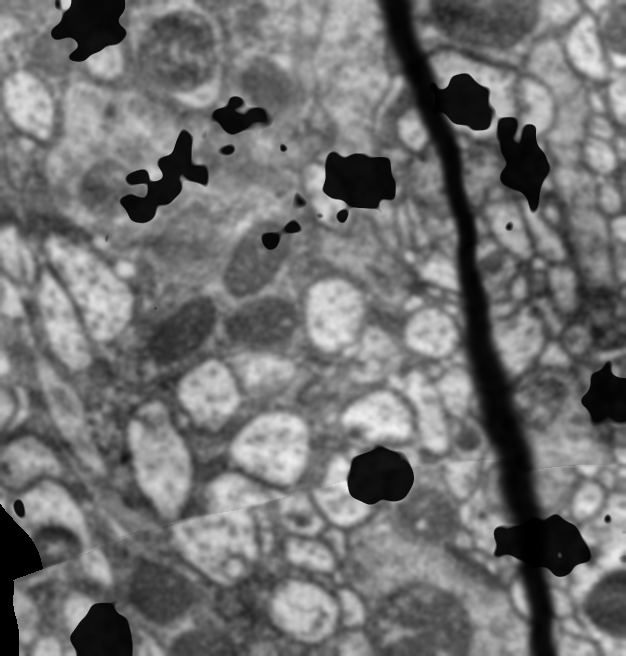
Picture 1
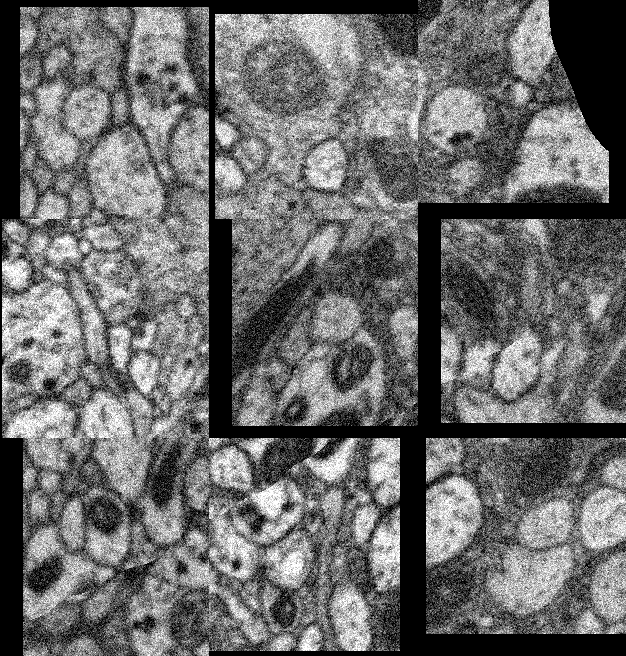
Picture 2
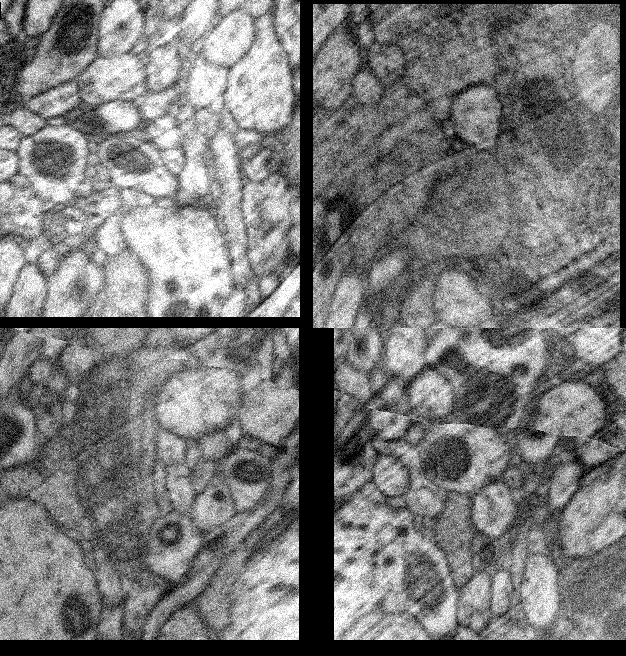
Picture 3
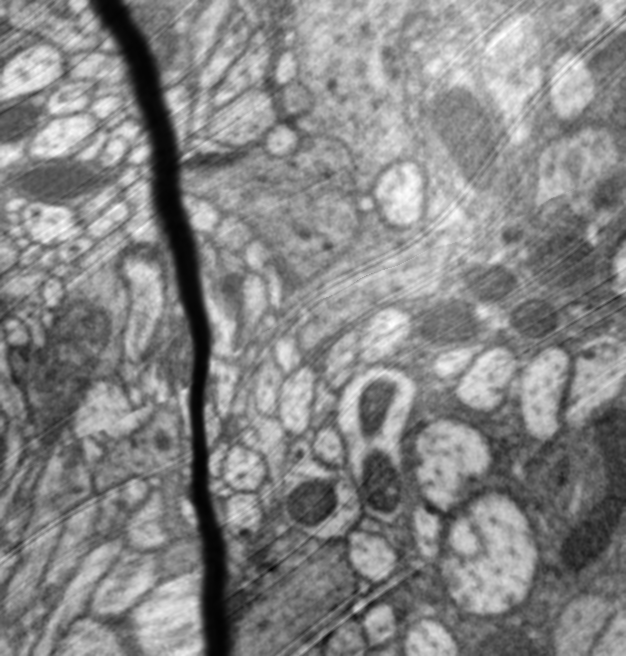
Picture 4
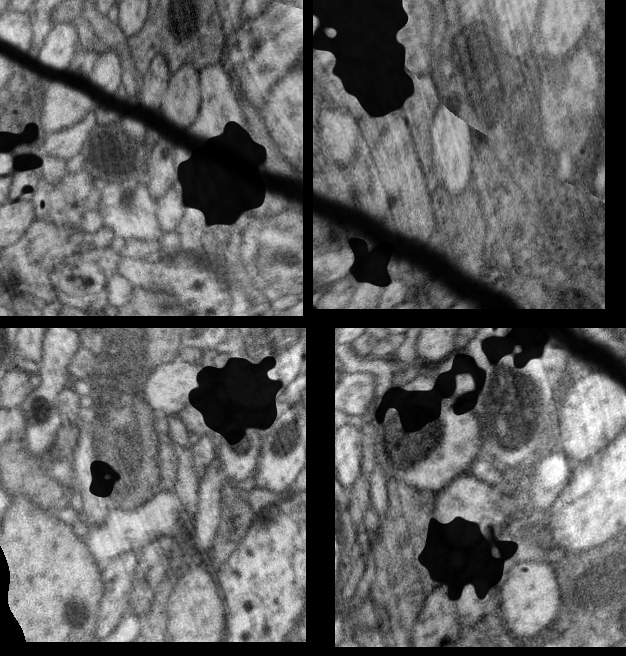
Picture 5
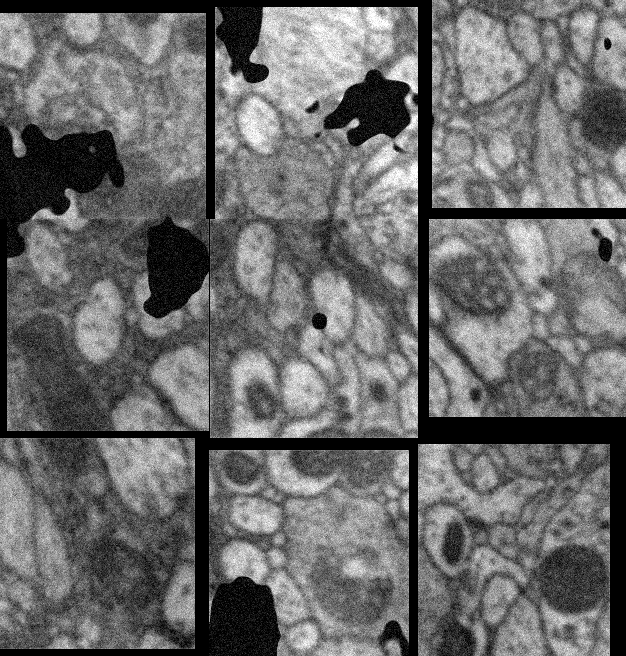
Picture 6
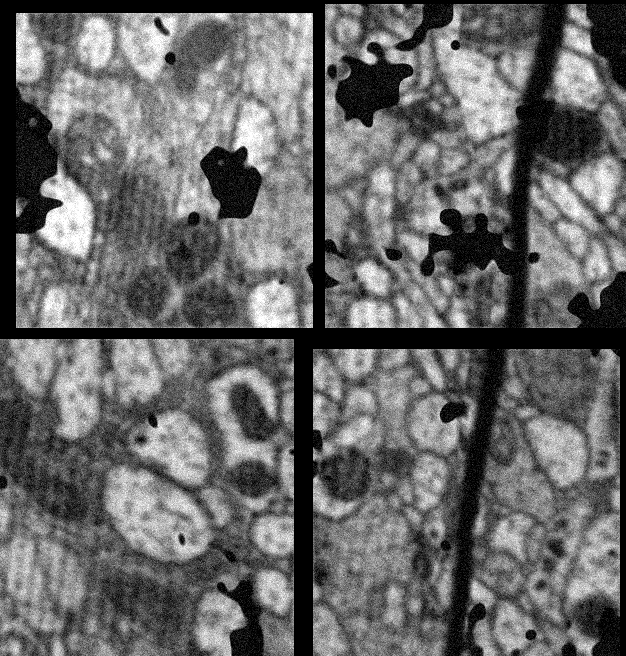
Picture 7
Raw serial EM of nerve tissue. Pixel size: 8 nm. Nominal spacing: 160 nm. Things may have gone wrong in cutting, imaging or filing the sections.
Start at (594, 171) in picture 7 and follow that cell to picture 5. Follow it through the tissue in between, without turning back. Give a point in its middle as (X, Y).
(131, 211)

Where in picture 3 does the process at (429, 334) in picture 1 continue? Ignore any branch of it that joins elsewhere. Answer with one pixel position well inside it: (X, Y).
(403, 351)

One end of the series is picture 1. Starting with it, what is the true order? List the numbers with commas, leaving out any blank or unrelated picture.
1, 6, 7, 4, 5, 3, 2

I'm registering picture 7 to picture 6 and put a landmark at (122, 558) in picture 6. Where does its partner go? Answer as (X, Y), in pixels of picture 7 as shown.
(141, 590)

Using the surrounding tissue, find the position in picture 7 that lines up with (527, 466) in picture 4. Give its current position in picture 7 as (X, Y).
(95, 451)

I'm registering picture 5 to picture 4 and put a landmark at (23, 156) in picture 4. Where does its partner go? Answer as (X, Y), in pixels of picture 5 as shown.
(90, 112)

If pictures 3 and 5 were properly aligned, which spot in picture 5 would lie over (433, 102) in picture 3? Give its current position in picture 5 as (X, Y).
(416, 131)

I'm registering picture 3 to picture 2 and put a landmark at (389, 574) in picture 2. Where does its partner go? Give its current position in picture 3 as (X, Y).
(577, 544)

